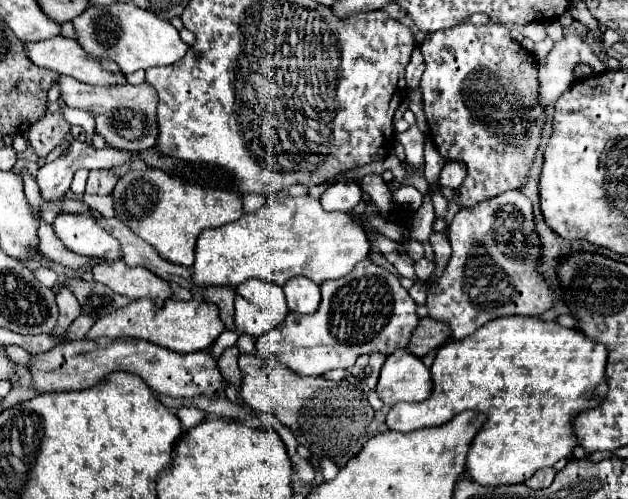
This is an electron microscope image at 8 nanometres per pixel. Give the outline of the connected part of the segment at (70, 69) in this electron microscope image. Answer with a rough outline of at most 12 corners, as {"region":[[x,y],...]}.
{"region":[[71,38],[23,42],[33,64],[87,84],[127,82]]}

